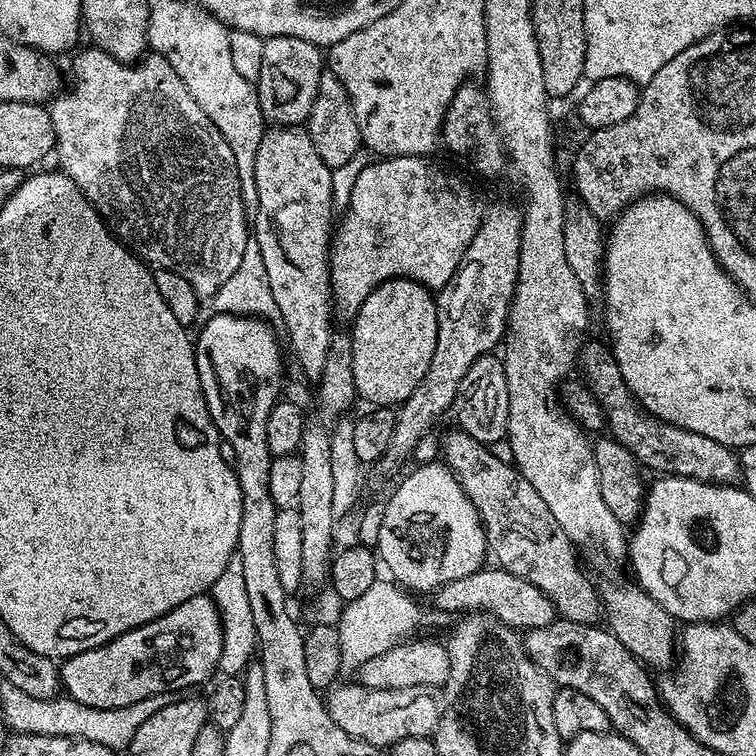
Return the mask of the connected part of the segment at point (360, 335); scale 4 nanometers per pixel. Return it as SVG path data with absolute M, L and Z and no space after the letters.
M387 280L379 284L377 288L366 298L366 302L362 302L362 306L358 310L356 319L351 321L350 335L352 338L352 349L354 350L354 362L352 369L354 370L354 386L356 387L357 397L362 401L369 400L372 406L399 406L403 404L406 398L410 398L410 394L414 394L418 382L422 382L422 378L426 378L426 370L430 370L430 358L434 358L434 346L438 342L438 314L436 313L436 296L424 285L414 282L413 280Z

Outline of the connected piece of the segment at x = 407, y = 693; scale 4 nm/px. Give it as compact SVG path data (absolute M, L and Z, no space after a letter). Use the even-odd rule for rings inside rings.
M359 682L344 683L337 683L327 689L326 703L330 718L334 718L334 722L338 722L338 726L342 726L342 730L346 730L346 734L384 750L406 738L431 737L435 733L442 711L442 700L437 689L430 686L406 686L405 689L378 690L366 688Z

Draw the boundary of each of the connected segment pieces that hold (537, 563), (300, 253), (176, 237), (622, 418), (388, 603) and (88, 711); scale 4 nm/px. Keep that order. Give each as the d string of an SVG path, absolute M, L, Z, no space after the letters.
M453 430L442 436L442 460L448 465L448 469L456 476L456 480L462 486L466 498L478 510L480 522L484 525L484 537L488 539L488 552L499 567L504 568L510 574L518 574L518 578L526 578L530 586L538 586L546 598L556 607L557 613L563 619L579 624L596 624L601 615L600 594L594 580L591 580L586 573L580 569L578 549L572 543L571 538L558 526L558 521L554 519L554 514L542 502L542 497L530 482L526 482L524 475L519 472L515 464L504 460L500 456L495 456L493 449L487 444L478 442L470 438L470 434Z
M272 126L267 129L258 142L258 158L254 158L254 186L258 186L258 210L254 214L254 239L258 242L258 250L262 254L262 263L266 265L268 283L276 302L279 319L284 322L286 334L290 342L290 348L302 370L301 375L312 384L319 383L322 372L326 366L326 356L329 353L330 338L332 337L333 327L330 326L329 318L332 318L331 307L331 284L329 282L328 270L328 249L332 247L332 234L334 231L334 216L332 211L332 169L318 158L318 150L314 150L314 142L310 142L307 131L300 126Z
M87 47L72 60L72 88L65 87L56 99L51 101L48 108L50 122L54 122L54 156L55 159L60 159L59 171L72 179L78 190L82 190L84 197L92 203L94 210L108 225L116 239L125 248L135 252L145 264L156 268L169 268L182 274L182 278L186 278L186 282L194 286L196 295L201 298L210 298L218 294L218 290L222 290L222 282L228 281L234 270L238 270L238 262L242 262L242 254L246 254L246 246L250 239L250 216L242 206L238 166L234 162L230 146L226 146L226 138L222 138L218 126L214 126L214 122L206 118L202 106L198 106L190 90L186 90L186 82L182 82L182 78L174 74L174 66L170 66L170 62L166 62L164 56L148 54L135 64L123 64L118 62L118 58L110 58L110 54L106 54L101 48Z
M592 340L582 348L582 364L584 360L584 376L588 389L598 398L604 408L606 428L611 439L616 440L626 450L634 454L645 469L653 468L656 474L684 476L687 480L701 480L707 484L741 483L740 457L729 445L718 442L714 438L706 438L706 434L698 434L694 430L686 430L656 416L645 412L639 400L626 386L622 378L622 370L618 370L618 362L612 357L611 347L600 340Z
M377 578L374 586L369 586L359 598L343 605L340 621L335 628L338 630L338 646L342 650L340 666L345 673L355 673L367 659L385 654L415 633L412 631L420 620L420 608L411 598L401 585L391 579Z
M60 694L54 700L44 700L40 704L26 704L24 710L26 727L23 732L39 732L45 736L79 736L82 740L98 742L113 750L119 748L124 750L134 738L138 726L142 726L142 722L146 722L150 714L162 710L162 706L166 706L168 701L167 695L151 696L130 706L102 710L92 706L82 706L78 702L69 700L67 695Z

